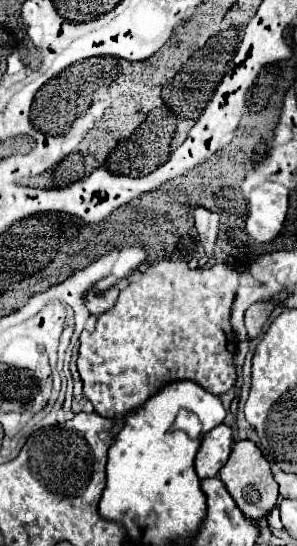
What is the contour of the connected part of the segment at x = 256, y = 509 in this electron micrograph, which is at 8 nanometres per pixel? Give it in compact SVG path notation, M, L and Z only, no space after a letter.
M238 441L232 447L232 455L228 463L220 469L220 479L224 481L228 493L236 501L238 509L244 513L246 519L260 525L260 521L266 521L268 513L274 509L278 499L278 485L270 473L270 463L264 459L262 451L252 441Z

